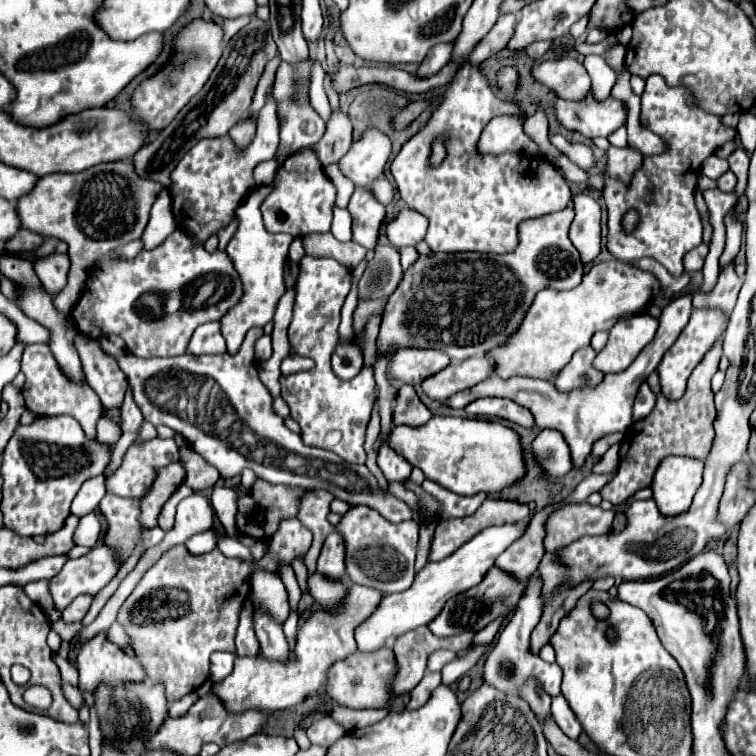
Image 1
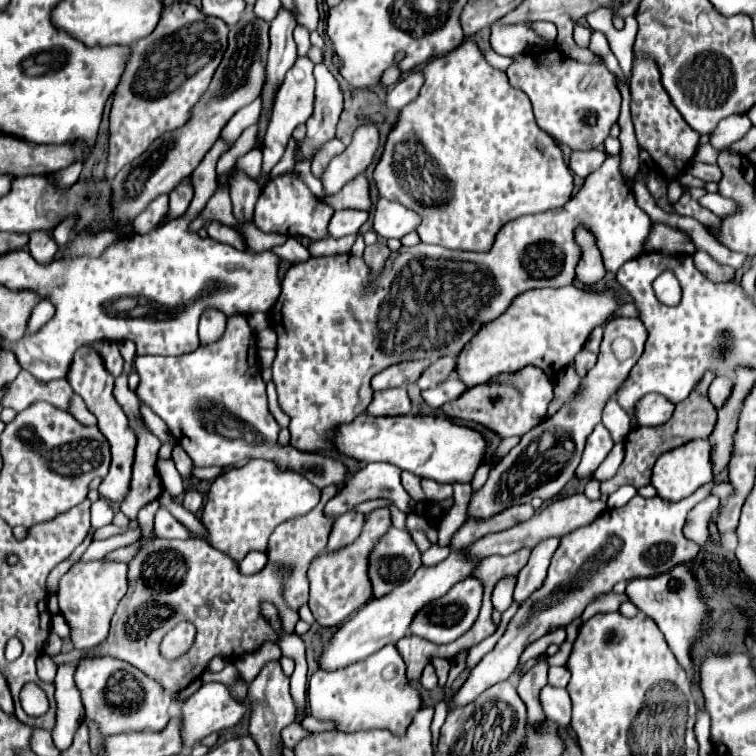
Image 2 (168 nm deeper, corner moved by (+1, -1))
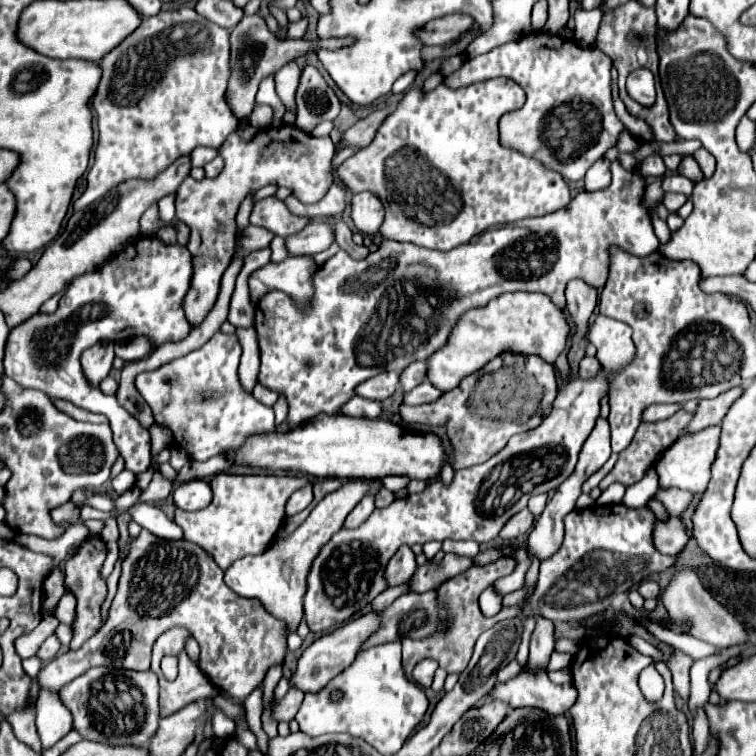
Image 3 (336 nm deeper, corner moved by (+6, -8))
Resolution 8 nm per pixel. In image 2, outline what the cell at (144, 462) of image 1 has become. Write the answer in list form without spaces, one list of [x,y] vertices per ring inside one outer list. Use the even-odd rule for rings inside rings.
[[[158,458],[158,464],[160,464],[160,478],[162,478],[162,482],[164,482],[164,488],[170,492],[170,496],[174,496],[174,498],[182,496],[185,487],[184,484],[182,484],[182,476],[180,476],[178,470],[174,468],[172,458],[168,458],[168,460]]]

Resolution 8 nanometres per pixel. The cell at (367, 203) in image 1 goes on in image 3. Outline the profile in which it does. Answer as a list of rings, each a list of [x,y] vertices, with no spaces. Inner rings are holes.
[[[311,221],[299,235],[285,237],[285,249],[289,255],[315,255],[325,251],[333,243],[333,229],[327,223]]]

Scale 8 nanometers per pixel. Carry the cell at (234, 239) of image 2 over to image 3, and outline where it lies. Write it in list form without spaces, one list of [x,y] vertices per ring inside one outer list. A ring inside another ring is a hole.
[[[151,205],[141,217],[141,235],[155,235],[161,227],[163,223],[157,217],[157,205]]]

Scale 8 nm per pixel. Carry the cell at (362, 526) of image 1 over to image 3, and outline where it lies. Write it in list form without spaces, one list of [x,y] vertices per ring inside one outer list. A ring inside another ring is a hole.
[[[403,545],[399,547],[399,551],[391,557],[389,565],[387,565],[387,571],[385,571],[385,577],[389,581],[391,587],[395,585],[403,585],[411,579],[411,575],[415,573],[417,569],[417,563],[415,563],[415,553],[411,551],[411,547]]]

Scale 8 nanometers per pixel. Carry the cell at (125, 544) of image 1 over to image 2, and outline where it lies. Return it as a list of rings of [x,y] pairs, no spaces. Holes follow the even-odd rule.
[[[78,348],[76,354],[74,354],[74,360],[72,360],[70,368],[68,368],[66,380],[72,386],[74,394],[82,396],[82,400],[88,406],[88,410],[98,418],[98,428],[106,436],[106,440],[110,442],[112,464],[110,464],[110,472],[106,474],[106,478],[102,480],[102,484],[98,488],[100,496],[106,498],[106,500],[110,500],[112,504],[122,504],[124,498],[126,498],[126,494],[130,492],[136,436],[128,428],[128,418],[124,414],[124,410],[120,408],[120,404],[116,404],[116,398],[112,394],[112,390],[114,390],[114,378],[106,372],[100,356],[92,348]]]

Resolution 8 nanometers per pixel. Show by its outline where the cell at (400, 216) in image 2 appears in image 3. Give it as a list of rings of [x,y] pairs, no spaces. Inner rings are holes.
[[[365,191],[365,193],[355,193],[351,199],[351,219],[355,223],[355,227],[363,233],[363,235],[375,235],[383,223],[383,205],[379,203],[379,199]]]

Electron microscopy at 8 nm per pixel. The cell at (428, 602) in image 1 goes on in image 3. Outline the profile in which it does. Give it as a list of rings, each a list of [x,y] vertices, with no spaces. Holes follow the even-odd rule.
[[[371,611],[351,623],[345,623],[341,627],[337,627],[335,631],[331,633],[325,633],[321,635],[317,641],[313,641],[305,651],[303,655],[299,657],[297,661],[297,667],[289,679],[289,685],[303,691],[303,693],[315,693],[319,691],[321,687],[325,687],[335,675],[339,675],[339,671],[343,671],[345,667],[349,667],[357,653],[359,653],[359,645],[379,627],[379,617]]]

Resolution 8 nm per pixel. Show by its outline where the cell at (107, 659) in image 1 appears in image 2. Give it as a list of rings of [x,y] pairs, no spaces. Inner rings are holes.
[[[110,656],[84,658],[78,662],[74,680],[82,694],[86,716],[98,722],[100,732],[106,736],[130,730],[162,730],[170,720],[172,696],[124,660],[114,660]]]

